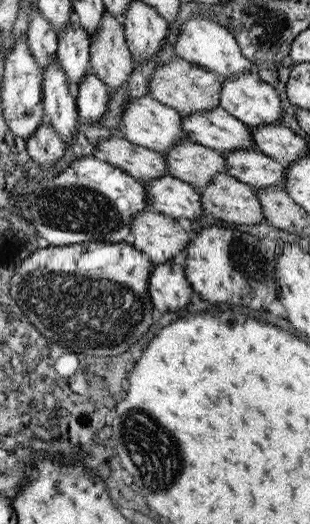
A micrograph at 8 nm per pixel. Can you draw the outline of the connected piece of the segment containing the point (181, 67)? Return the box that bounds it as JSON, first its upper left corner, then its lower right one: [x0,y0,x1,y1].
[148,57,222,116]

